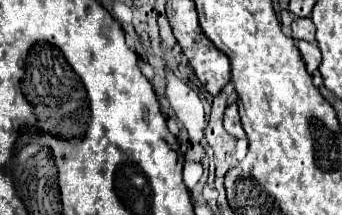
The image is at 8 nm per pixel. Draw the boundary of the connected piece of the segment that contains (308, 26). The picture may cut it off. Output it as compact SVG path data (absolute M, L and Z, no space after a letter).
M296 17L292 21L292 39L314 41L314 23L308 17Z

